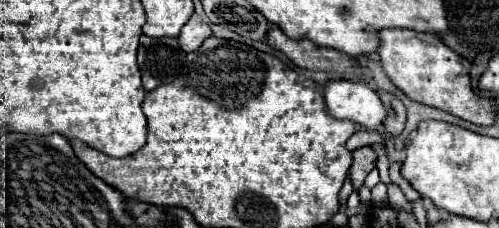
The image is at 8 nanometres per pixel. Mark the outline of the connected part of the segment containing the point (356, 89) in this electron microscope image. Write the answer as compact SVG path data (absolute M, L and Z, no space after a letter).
M328 81L324 87L324 101L332 117L350 119L366 129L378 129L386 115L376 91L358 81Z

